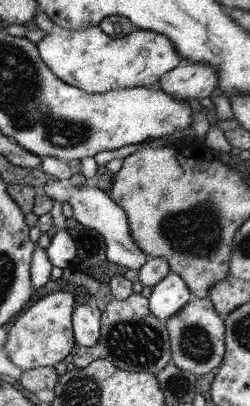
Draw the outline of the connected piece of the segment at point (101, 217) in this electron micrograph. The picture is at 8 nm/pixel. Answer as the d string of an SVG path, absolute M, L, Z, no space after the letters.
M59 179L39 187L38 192L49 195L53 200L69 202L73 207L72 216L81 224L97 230L106 242L106 258L109 262L139 270L148 260L145 254L131 238L130 224L125 211L99 187L76 188Z

